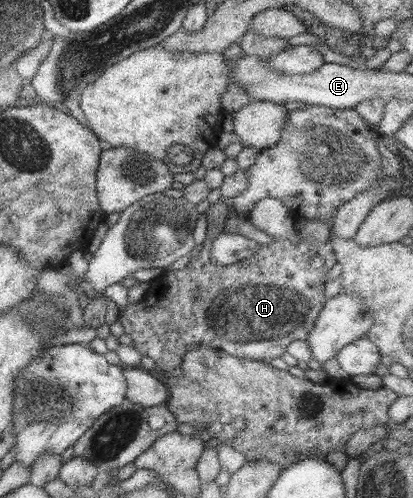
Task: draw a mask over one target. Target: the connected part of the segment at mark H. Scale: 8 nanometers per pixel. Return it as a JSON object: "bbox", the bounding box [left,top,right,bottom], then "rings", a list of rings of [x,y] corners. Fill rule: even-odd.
{"bbox":[119,202,337,371],"rings":[[[218,202],[211,204],[206,212],[208,220],[207,240],[205,240],[205,244],[203,244],[203,248],[201,249],[197,259],[192,258],[190,263],[183,269],[175,270],[170,273],[166,272],[161,277],[154,279],[151,282],[150,291],[148,291],[140,301],[129,303],[125,309],[125,313],[119,317],[119,320],[124,326],[124,333],[128,334],[128,336],[132,338],[135,348],[142,354],[142,356],[150,356],[156,362],[156,365],[163,370],[172,371],[174,368],[179,367],[185,353],[188,351],[188,348],[193,346],[195,343],[222,350],[231,356],[236,356],[241,359],[269,361],[272,358],[280,357],[286,352],[288,344],[291,344],[294,340],[306,340],[309,333],[313,330],[317,317],[328,299],[325,297],[325,279],[331,268],[333,268],[337,262],[331,241],[326,241],[324,244],[320,245],[314,245],[314,242],[309,239],[301,239],[300,242],[295,245],[287,238],[276,238],[271,243],[262,244],[261,247],[257,248],[253,255],[248,256],[246,259],[240,260],[235,264],[221,266],[212,261],[211,251],[213,241],[215,240],[215,232],[221,232],[221,222],[223,222],[223,214],[225,212],[226,209],[224,203]],[[315,255],[319,255],[323,260],[325,260],[325,265],[320,269],[311,267],[311,263],[309,262],[311,257]]]}

